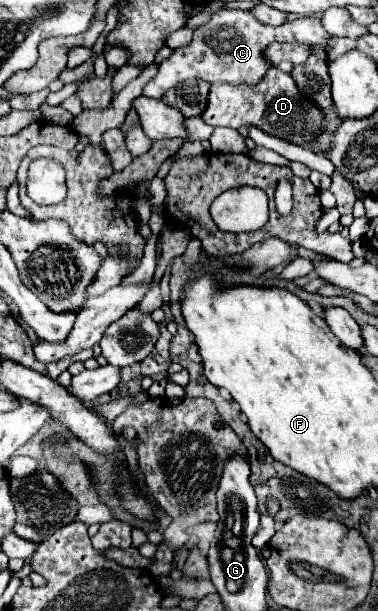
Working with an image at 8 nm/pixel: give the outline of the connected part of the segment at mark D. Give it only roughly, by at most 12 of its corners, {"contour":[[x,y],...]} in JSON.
{"contour":[[271,68],[257,86],[213,84],[201,118],[291,144],[327,118]]}

